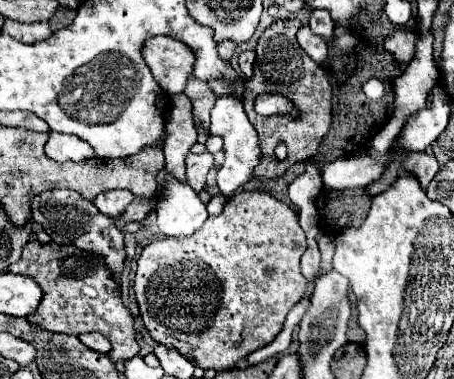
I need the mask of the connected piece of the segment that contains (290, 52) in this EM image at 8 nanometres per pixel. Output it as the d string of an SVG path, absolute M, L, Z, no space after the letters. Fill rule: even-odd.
M297 19L287 21L275 21L265 29L265 33L259 37L257 43L257 59L253 65L253 77L245 81L245 93L243 93L243 105L247 111L247 117L251 125L259 133L259 149L261 149L261 161L257 169L253 169L255 177L279 177L283 175L291 165L305 163L309 157L315 155L323 135L329 131L331 125L331 85L327 81L327 75L321 65L313 63L307 53L299 47L295 33L301 27ZM259 93L281 93L293 103L299 105L301 117L299 119L287 119L287 117L261 117L253 109L253 101ZM279 141L285 141L289 147L289 155L285 161L279 161L273 155L273 149Z

